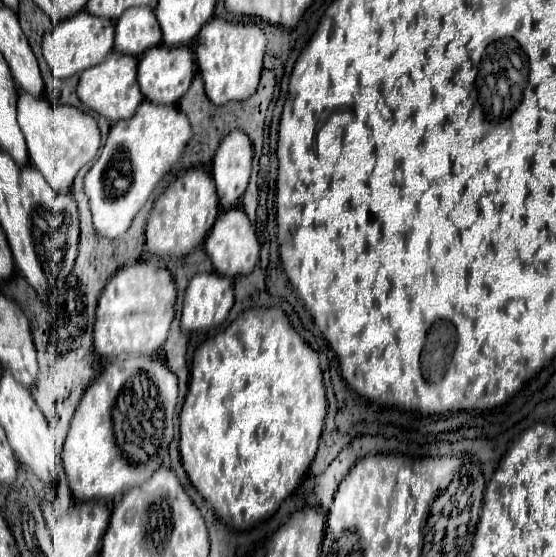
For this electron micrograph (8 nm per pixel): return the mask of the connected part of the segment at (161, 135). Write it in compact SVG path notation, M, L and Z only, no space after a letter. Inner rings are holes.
M148 100L142 102L134 118L122 120L110 128L98 160L84 176L84 190L90 200L92 222L98 236L116 240L130 228L154 188L184 156L192 136L190 120L176 106L158 106Z

